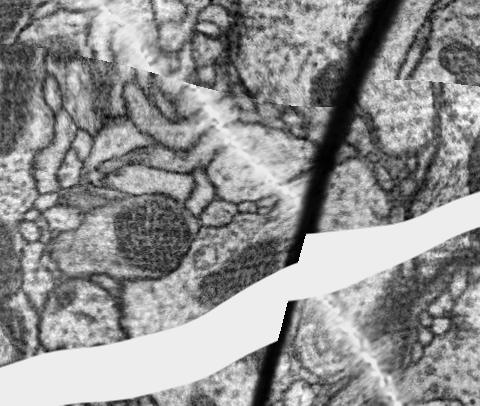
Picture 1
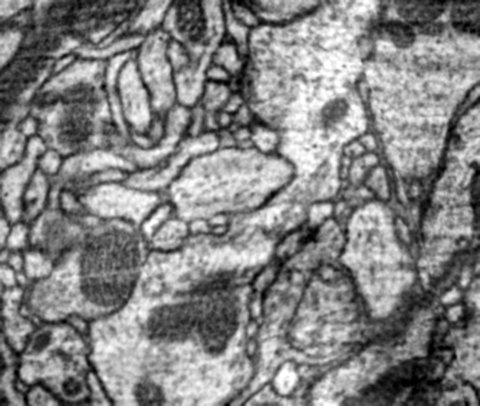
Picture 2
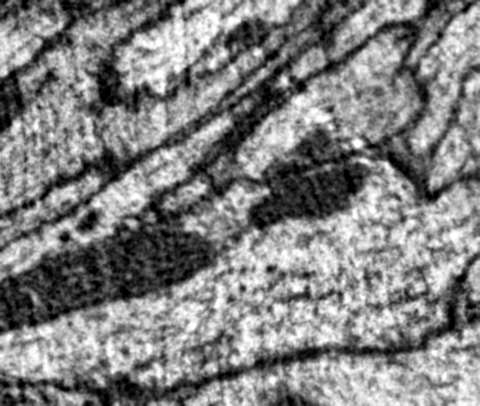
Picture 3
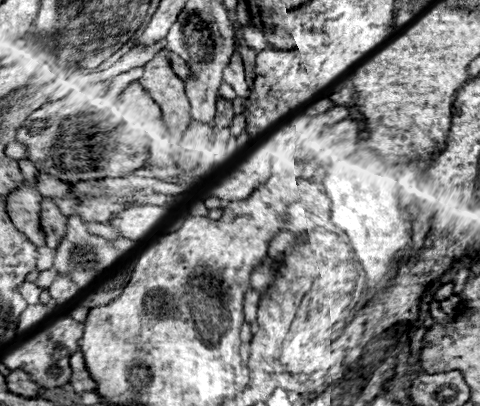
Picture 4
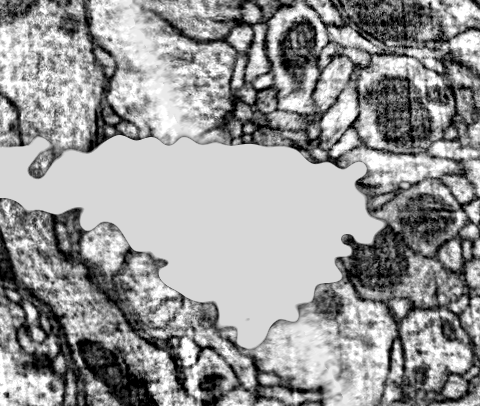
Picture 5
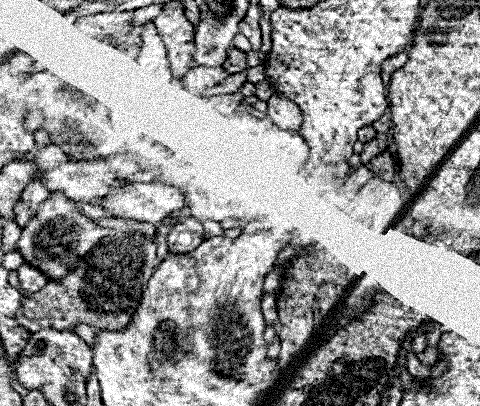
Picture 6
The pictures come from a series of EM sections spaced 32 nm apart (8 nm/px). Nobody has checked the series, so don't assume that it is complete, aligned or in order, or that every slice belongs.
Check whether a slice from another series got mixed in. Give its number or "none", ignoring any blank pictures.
3

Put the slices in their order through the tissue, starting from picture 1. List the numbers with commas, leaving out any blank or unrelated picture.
1, 2, 4, 6, 5

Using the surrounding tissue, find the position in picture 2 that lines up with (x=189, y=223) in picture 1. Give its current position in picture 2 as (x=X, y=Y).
(x=140, y=245)

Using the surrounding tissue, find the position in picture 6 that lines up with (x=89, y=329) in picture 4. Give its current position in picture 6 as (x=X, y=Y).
(x=99, y=354)

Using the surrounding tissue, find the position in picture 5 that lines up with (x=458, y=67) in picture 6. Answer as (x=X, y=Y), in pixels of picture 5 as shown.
(x=49, y=48)

